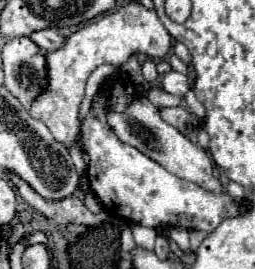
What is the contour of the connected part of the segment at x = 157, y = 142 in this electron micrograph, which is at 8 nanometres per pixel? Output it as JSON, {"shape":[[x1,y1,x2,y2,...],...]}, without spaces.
{"shape":[[146,96,136,98,128,106,128,110,122,112,122,114,110,112,108,114,108,124,114,128,116,136,122,142,138,148,140,152,144,152,146,156,156,160,160,166,164,166,168,172,172,172,174,176,178,176,182,180,190,180,190,182,198,184,200,188,204,188,208,192,214,192,214,194,224,192,222,182,218,178,214,178,214,174,212,174,212,158,210,158,210,154,204,148,200,148,198,144,190,142,186,136,182,136,174,126,164,122,160,118,160,110]]}

